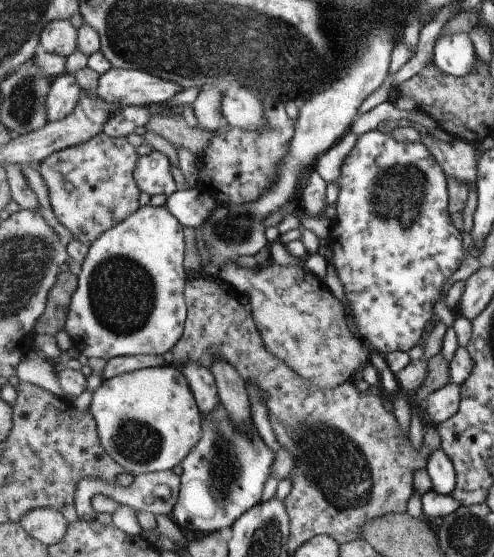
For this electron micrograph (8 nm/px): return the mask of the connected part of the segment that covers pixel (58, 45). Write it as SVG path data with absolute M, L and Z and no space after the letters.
M69 19L51 21L41 35L41 50L65 59L71 57L78 52L78 30Z

